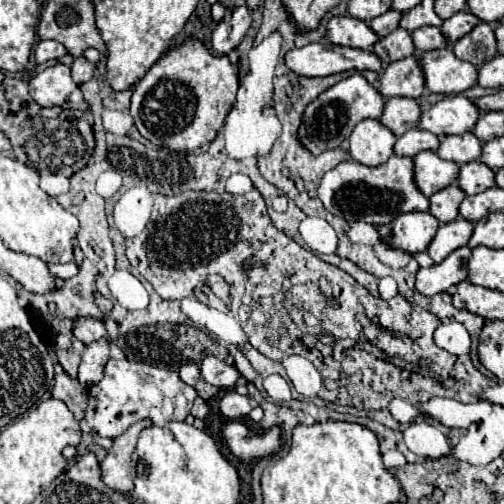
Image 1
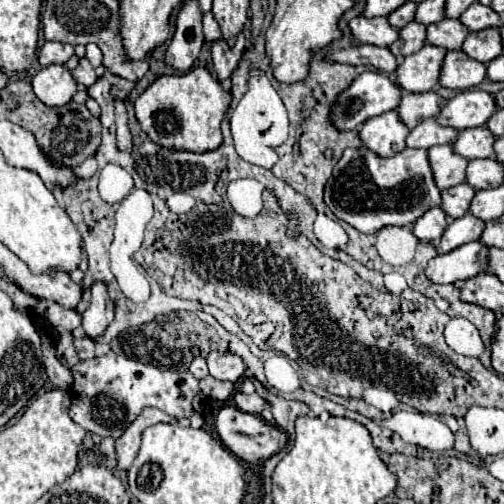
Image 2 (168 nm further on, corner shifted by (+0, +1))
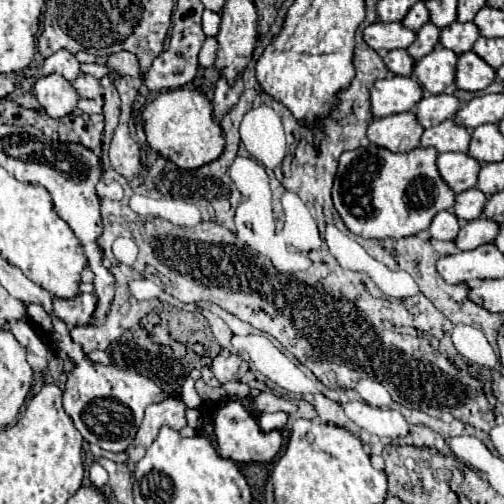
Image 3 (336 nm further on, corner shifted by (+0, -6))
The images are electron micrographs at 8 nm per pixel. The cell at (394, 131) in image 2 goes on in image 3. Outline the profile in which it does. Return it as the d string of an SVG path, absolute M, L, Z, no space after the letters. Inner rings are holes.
M414 112L392 114L386 118L374 118L368 126L368 140L388 148L390 152L410 152L420 146L424 128L416 120Z

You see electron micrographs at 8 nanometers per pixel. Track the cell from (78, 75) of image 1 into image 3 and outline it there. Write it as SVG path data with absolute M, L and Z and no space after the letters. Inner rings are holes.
M80 74L80 76L72 82L72 86L76 88L76 92L78 92L80 98L100 98L100 96L102 96L102 86L100 86L100 82L98 82L96 78L88 76L88 74Z

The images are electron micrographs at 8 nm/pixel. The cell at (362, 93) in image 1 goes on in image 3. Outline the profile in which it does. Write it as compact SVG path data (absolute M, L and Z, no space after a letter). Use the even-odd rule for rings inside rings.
M390 74L372 86L370 100L374 118L408 112L422 100L422 86L412 76Z

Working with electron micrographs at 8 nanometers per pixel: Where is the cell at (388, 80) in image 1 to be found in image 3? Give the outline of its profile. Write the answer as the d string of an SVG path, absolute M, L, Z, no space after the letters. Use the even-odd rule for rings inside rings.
M444 46L434 48L428 56L416 62L414 78L422 84L422 88L430 94L442 94L448 86L454 84L456 78L456 62L458 56Z

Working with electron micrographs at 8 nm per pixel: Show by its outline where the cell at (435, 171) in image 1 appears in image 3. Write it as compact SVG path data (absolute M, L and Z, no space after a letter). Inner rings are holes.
M444 152L438 156L438 170L444 182L456 192L464 192L478 182L480 162L466 152Z

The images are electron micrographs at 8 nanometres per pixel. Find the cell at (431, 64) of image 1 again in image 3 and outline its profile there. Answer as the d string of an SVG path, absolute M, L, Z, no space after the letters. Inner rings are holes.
M464 52L458 58L458 66L456 66L456 86L468 92L476 92L476 90L484 90L486 86L490 86L496 78L496 70L486 64L476 52Z

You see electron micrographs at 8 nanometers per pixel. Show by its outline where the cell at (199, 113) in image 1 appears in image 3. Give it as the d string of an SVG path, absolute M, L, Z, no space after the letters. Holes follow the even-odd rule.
M176 90L160 94L142 112L142 124L150 148L172 160L178 168L196 170L214 162L224 152L224 136L220 124L212 116L212 104L198 90Z

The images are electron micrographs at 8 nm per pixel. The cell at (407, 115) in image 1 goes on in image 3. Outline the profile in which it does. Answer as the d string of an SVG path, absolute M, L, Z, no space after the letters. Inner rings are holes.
M428 94L418 102L416 116L424 128L430 128L430 126L436 126L448 118L454 118L460 106L462 106L462 102L456 96Z

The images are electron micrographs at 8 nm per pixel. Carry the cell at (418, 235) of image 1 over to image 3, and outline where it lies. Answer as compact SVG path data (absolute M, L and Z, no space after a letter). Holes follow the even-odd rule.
M448 210L438 212L430 224L432 240L454 240L458 236L458 232L460 232L458 218Z

